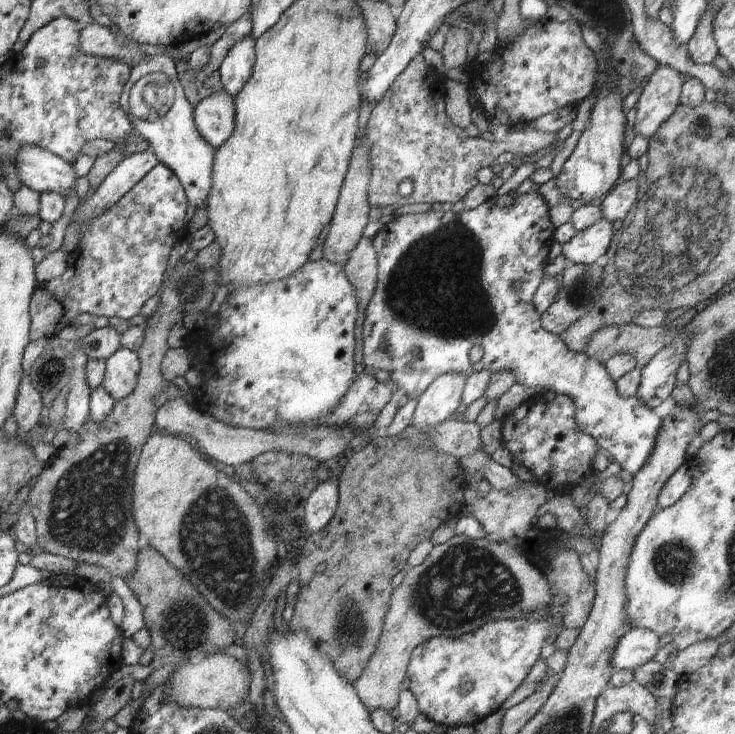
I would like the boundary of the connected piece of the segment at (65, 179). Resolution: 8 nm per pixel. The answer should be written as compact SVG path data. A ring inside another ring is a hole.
M22 145L16 151L15 166L21 184L40 194L58 193L65 198L78 179L71 163L39 146Z

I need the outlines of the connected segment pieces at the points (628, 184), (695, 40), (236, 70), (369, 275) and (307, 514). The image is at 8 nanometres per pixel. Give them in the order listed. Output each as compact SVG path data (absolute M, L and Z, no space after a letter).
M638 179L619 180L597 203L604 219L614 224L631 214L639 189Z
M708 5L700 19L692 38L685 44L689 57L699 65L714 65L719 50L713 35L713 22L716 16L715 8Z
M251 36L240 39L228 51L220 63L221 81L223 89L235 97L244 83L250 78L255 63L255 39Z
M362 237L356 248L350 252L343 268L348 281L354 287L359 309L365 310L377 285L378 257L373 242Z
M331 475L330 478L320 483L308 499L304 500L304 518L302 524L303 534L315 533L324 528L334 516L339 501L338 478Z

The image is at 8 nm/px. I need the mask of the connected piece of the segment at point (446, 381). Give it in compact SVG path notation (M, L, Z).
M446 373L437 376L430 386L417 398L413 412L413 426L419 432L428 434L429 430L462 409L461 396L467 381L466 375Z

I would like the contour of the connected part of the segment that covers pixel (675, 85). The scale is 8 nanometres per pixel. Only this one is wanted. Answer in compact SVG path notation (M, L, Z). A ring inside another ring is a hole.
M660 65L649 77L636 104L635 131L646 138L650 138L681 104L679 98L686 79L680 71L668 65Z

